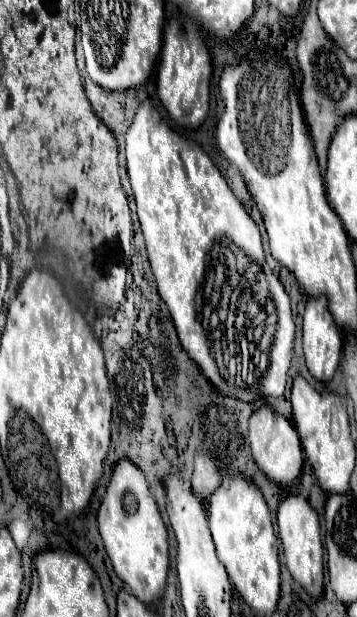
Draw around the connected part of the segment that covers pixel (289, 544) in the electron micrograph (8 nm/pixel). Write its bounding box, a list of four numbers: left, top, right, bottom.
[276,494,324,598]

